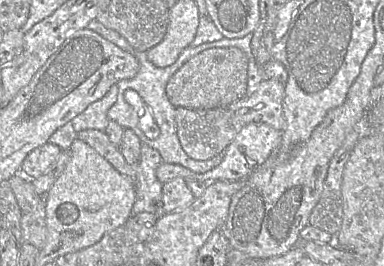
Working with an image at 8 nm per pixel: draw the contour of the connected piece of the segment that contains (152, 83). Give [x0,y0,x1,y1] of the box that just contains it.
[88,20,264,173]

